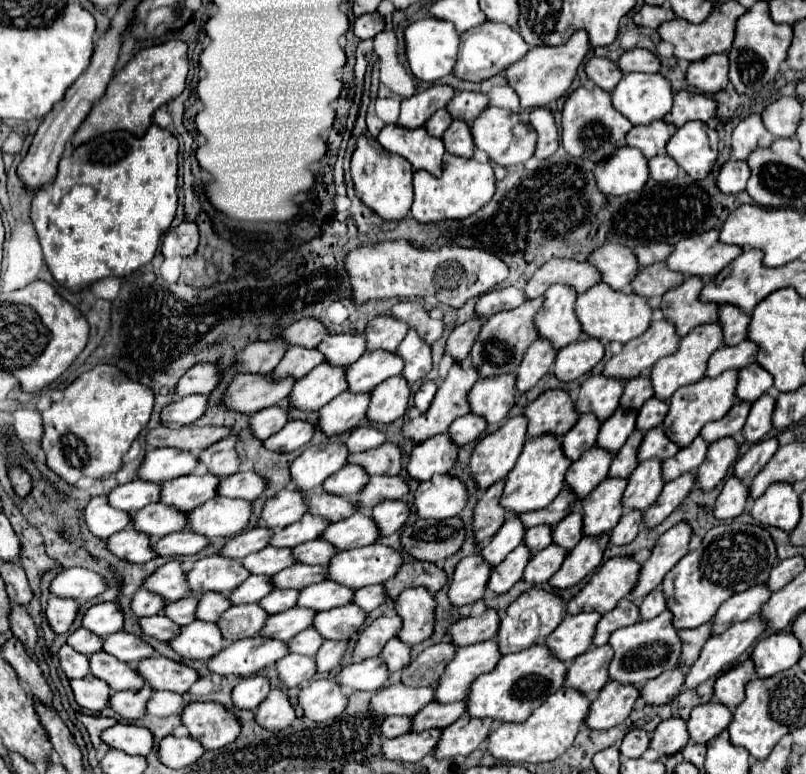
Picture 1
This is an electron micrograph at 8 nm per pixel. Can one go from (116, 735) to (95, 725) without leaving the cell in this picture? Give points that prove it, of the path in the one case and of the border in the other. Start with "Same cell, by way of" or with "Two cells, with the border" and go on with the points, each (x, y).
Two cells, with the border (110, 749), (109, 746), (107, 746), (101, 740), (101, 734), (103, 733), (103, 730), (106, 730), (107, 728), (114, 726), (116, 723), (120, 721)

